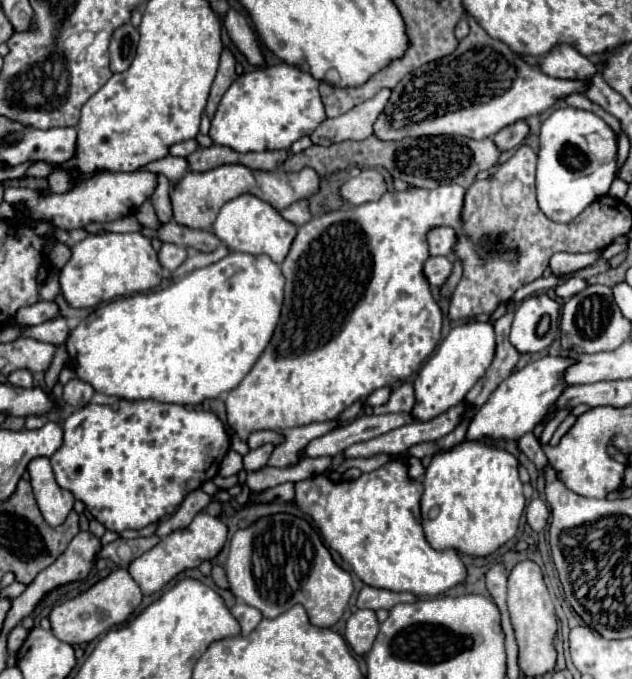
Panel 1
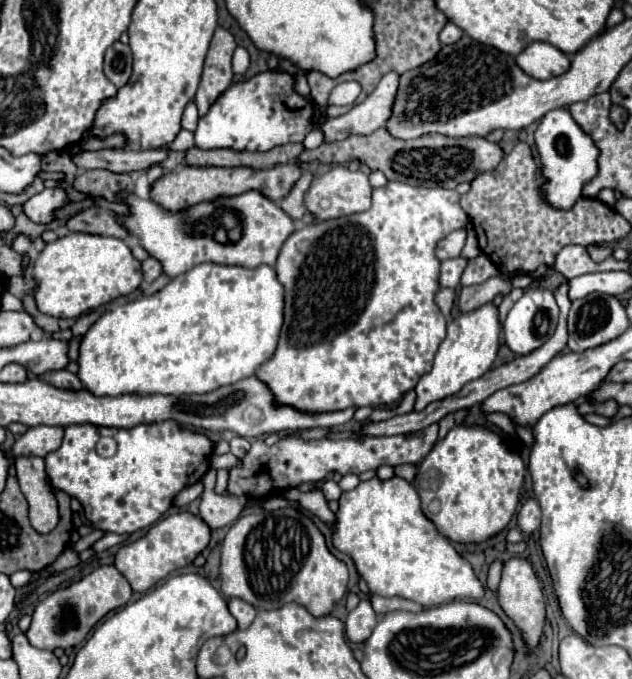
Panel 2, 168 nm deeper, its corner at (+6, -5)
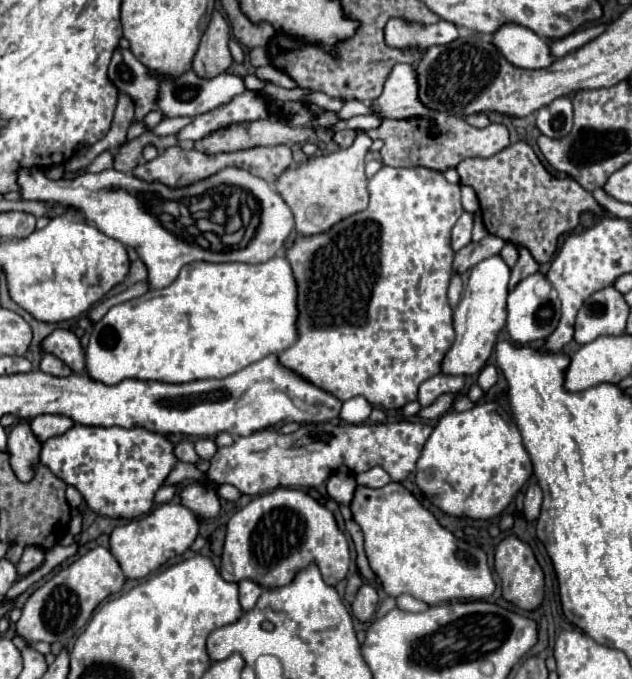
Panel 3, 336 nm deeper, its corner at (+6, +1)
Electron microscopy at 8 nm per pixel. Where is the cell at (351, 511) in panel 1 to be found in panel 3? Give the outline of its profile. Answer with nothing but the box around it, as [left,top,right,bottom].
[349,482,495,606]

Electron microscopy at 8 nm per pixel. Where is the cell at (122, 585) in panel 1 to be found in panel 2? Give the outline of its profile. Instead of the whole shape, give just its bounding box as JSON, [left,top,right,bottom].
[25,564,131,650]

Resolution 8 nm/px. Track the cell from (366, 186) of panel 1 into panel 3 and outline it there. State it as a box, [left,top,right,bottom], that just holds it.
[275,130,371,236]

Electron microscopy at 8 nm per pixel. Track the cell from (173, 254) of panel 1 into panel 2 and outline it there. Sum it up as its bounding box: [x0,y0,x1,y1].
[141,258,161,286]

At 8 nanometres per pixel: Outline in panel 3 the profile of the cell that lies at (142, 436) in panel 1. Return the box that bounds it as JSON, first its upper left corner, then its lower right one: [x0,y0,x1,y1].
[39,424,179,520]

